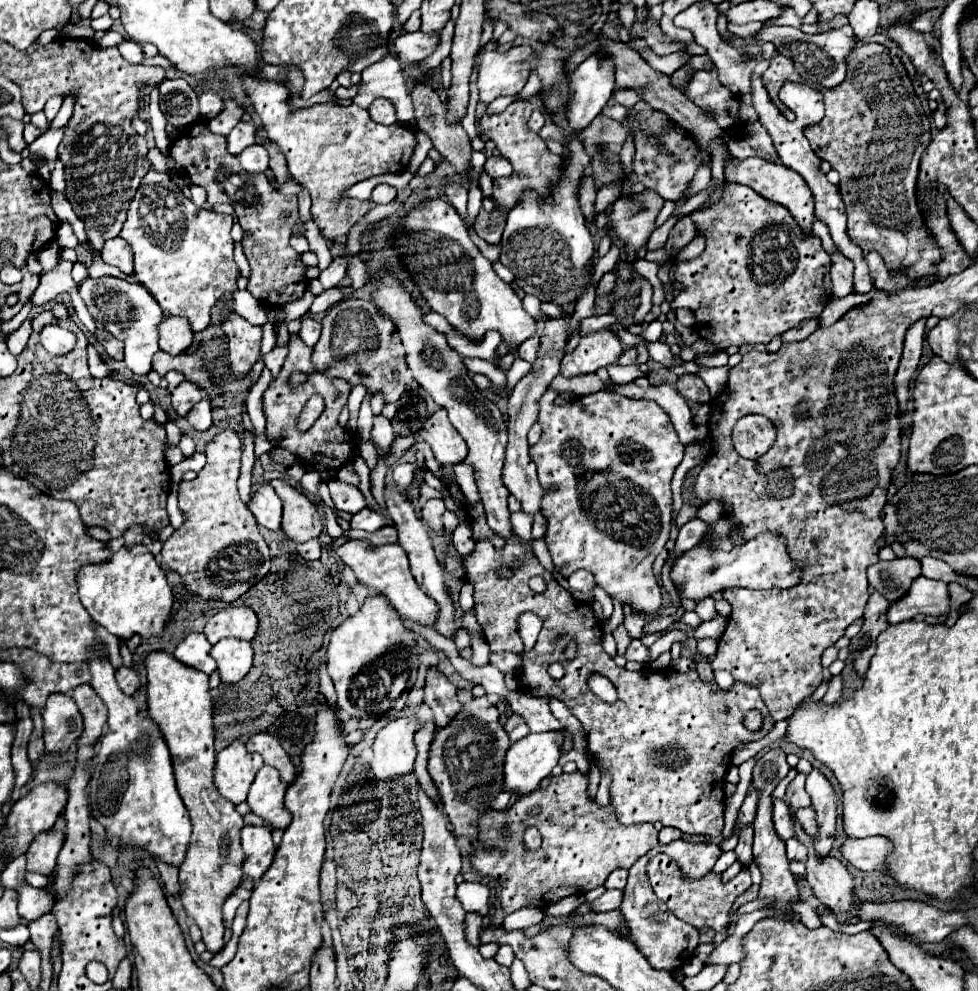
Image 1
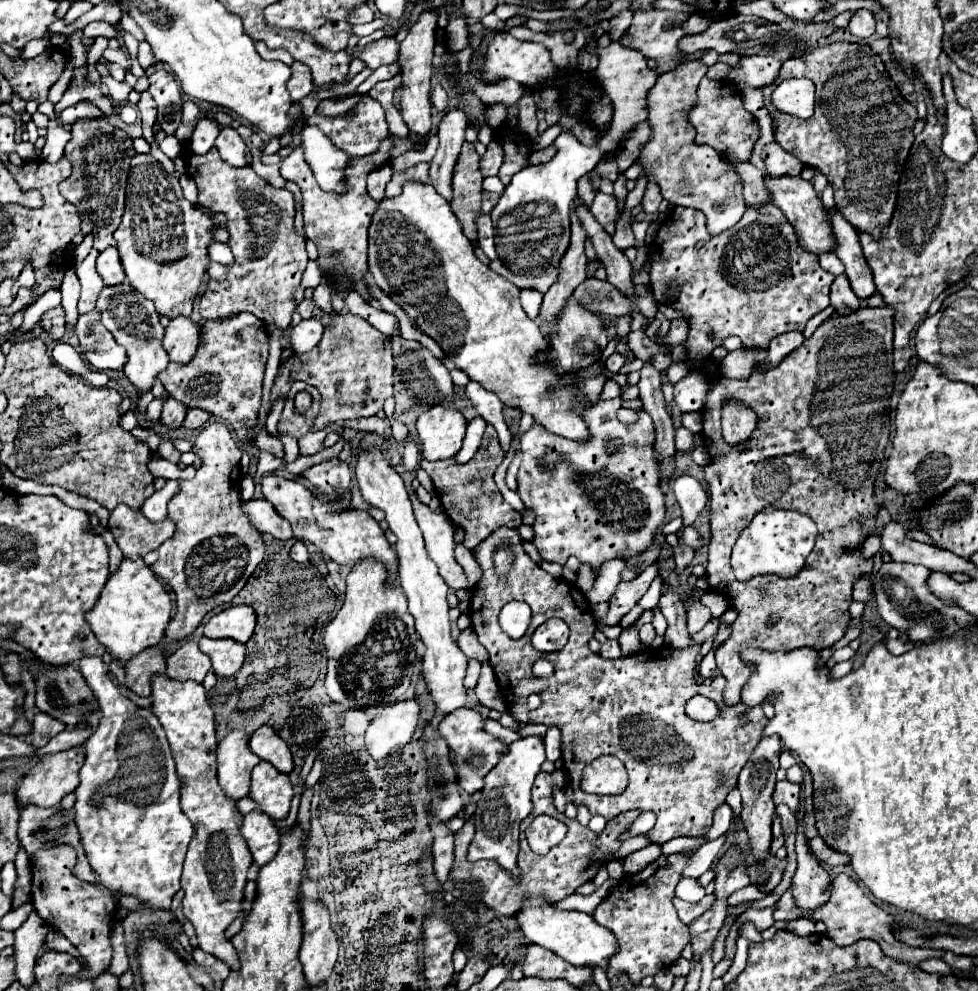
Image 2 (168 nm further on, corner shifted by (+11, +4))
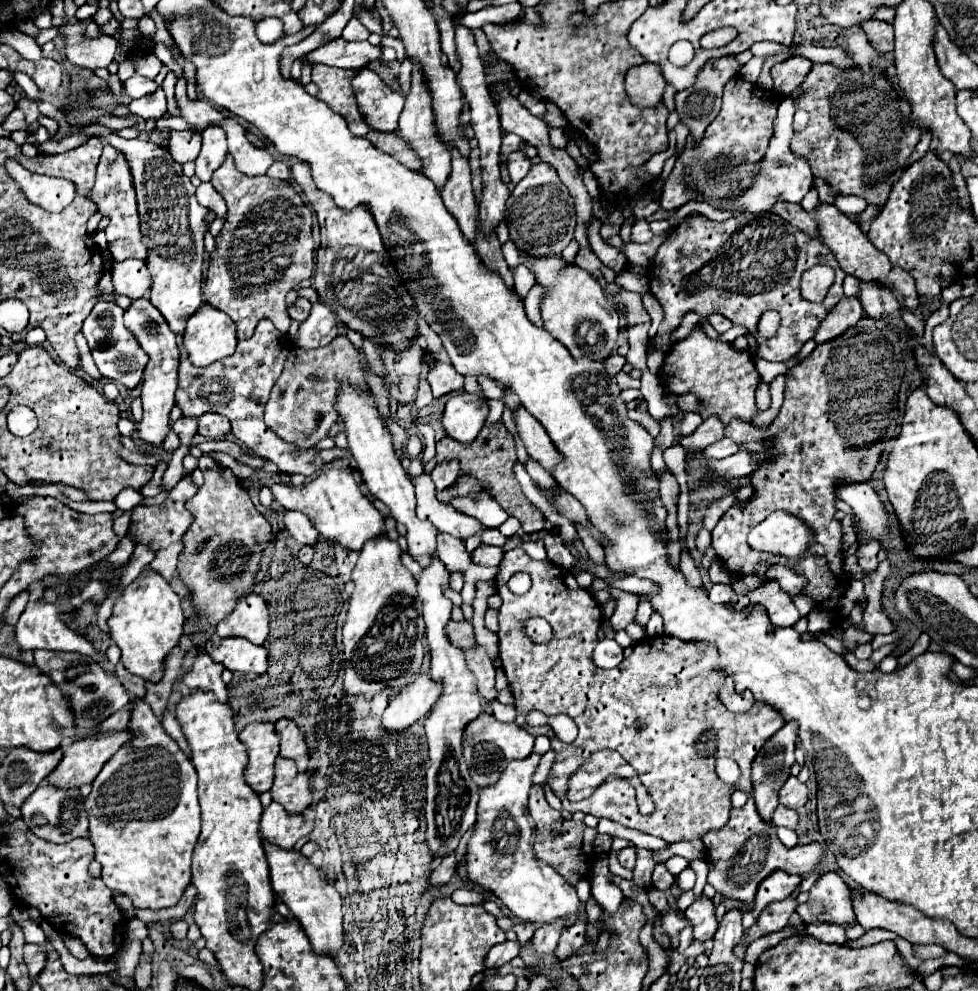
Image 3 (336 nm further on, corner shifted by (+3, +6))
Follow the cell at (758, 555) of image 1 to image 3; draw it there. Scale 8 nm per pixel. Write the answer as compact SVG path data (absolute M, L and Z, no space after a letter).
M784 510L772 512L748 534L748 544L752 550L770 552L784 558L802 558L814 540L814 530L804 524L802 518Z

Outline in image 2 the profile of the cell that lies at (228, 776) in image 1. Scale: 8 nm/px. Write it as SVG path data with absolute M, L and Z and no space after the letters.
M242 730L230 732L220 740L218 748L218 782L222 790L232 798L240 800L248 796L252 768L260 762L248 748L248 734Z

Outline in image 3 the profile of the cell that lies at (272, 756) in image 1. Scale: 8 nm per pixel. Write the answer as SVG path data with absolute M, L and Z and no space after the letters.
M282 718L276 722L276 734L280 736L280 756L294 760L296 768L300 772L306 772L306 768L308 768L308 746L306 746L304 734L298 730L298 726L292 720Z

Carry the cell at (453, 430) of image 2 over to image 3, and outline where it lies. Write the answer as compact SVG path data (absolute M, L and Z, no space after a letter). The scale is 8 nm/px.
M464 392L452 396L446 402L442 426L446 436L460 444L468 444L482 430L486 416L488 416L486 400Z

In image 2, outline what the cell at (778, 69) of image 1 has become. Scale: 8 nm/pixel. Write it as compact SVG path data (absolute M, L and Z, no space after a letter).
M838 42L830 46L820 46L810 54L790 58L784 62L780 76L774 84L780 84L788 78L810 78L816 84L816 110L814 116L808 120L800 120L796 116L784 114L772 106L772 92L776 86L764 86L764 104L774 118L776 124L776 140L782 144L784 150L792 152L796 158L802 160L804 166L812 166L820 170L832 190L834 200L842 212L842 216L860 232L868 232L874 238L880 236L882 228L888 226L888 220L892 218L894 206L896 206L896 192L898 192L898 180L900 172L904 168L904 162L908 158L914 132L912 128L906 128L906 120L918 120L916 108L902 98L896 84L888 76L882 60L878 54L872 52L870 46L860 44L848 44Z

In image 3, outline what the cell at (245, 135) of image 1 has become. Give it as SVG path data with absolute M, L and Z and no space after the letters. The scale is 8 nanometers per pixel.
M236 120L226 122L224 132L226 132L226 138L228 138L228 150L234 156L234 162L238 166L238 170L248 174L248 176L266 174L268 166L274 162L270 152L254 146L252 142L248 142L248 138L244 134L244 128Z

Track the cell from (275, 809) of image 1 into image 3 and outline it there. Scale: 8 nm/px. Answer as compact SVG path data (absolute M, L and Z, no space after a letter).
M276 758L274 784L270 788L270 794L272 800L282 804L288 814L302 814L312 802L308 776L300 774L296 770L296 764L284 758Z

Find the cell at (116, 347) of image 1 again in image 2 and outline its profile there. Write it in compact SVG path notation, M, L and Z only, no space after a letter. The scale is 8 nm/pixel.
M90 310L80 314L76 336L80 340L80 350L96 370L122 370L128 356L120 344L116 344L114 336L100 322L100 312Z

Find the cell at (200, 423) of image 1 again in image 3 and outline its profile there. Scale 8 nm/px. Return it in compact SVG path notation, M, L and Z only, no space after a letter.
M214 412L202 414L198 418L198 434L202 434L202 436L206 436L206 438L218 438L218 436L222 436L226 432L230 432L228 418L224 418L220 414L214 414Z

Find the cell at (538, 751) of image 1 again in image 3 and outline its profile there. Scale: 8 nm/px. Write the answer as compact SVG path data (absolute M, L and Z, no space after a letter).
M532 752L528 758L512 760L494 786L480 790L476 832L466 852L468 880L498 896L514 918L536 926L556 922L558 918L576 920L582 916L582 902L576 890L554 868L532 854L534 832L528 822L528 794L540 758L540 754Z

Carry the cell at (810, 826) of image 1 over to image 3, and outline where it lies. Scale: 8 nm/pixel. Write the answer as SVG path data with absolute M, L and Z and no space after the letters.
M778 806L772 818L774 818L772 822L776 826L784 826L784 828L790 828L790 830L796 830L796 826L798 826L798 814L796 814L796 810L790 810L786 806Z

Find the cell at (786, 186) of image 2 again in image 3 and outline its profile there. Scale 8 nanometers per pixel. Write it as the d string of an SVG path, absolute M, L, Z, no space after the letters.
M818 202L818 206L814 208L816 216L818 216L818 234L820 234L820 242L824 246L828 246L832 250L832 254L836 256L840 268L846 272L846 274L852 274L860 280L876 280L880 284L888 284L890 288L898 288L900 294L904 296L904 306L908 310L916 310L920 308L920 300L918 300L918 292L916 292L916 286L914 286L914 280L910 278L908 272L900 270L900 268L894 268L890 266L886 254L882 254L880 250L876 250L872 246L872 242L868 240L868 236L860 230L860 226L850 220L846 214L842 214L834 204L824 204L824 202Z

